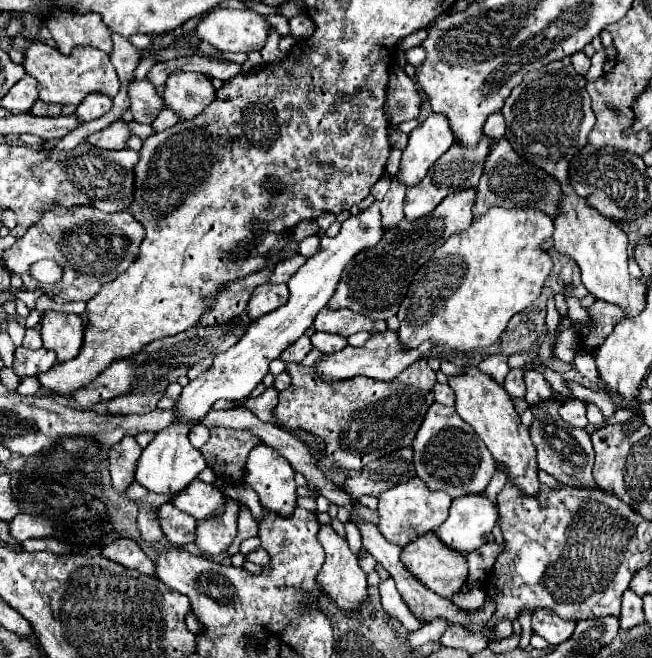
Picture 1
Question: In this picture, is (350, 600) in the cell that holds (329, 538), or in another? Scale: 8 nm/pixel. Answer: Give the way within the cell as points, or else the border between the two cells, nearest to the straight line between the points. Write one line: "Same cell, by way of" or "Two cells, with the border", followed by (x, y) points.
Same cell, by way of (337, 557), (338, 568), (348, 583)

